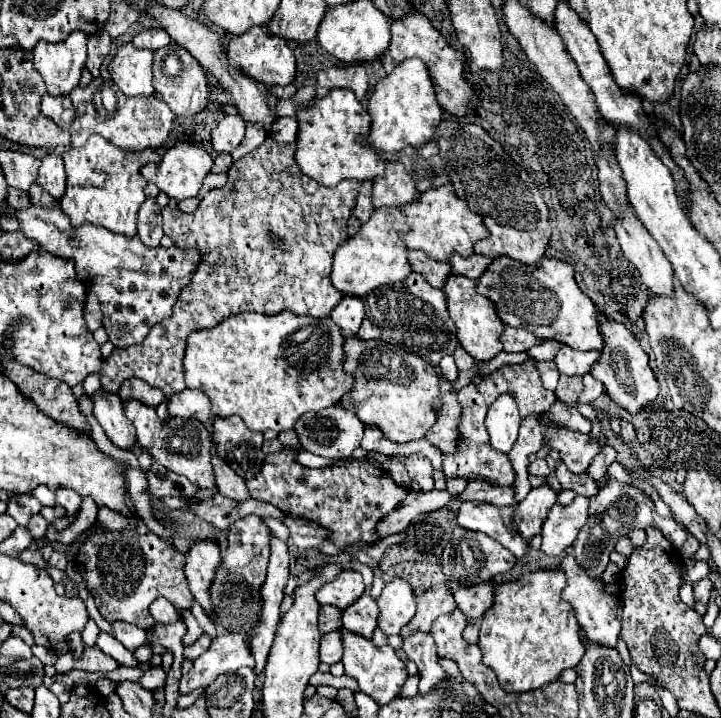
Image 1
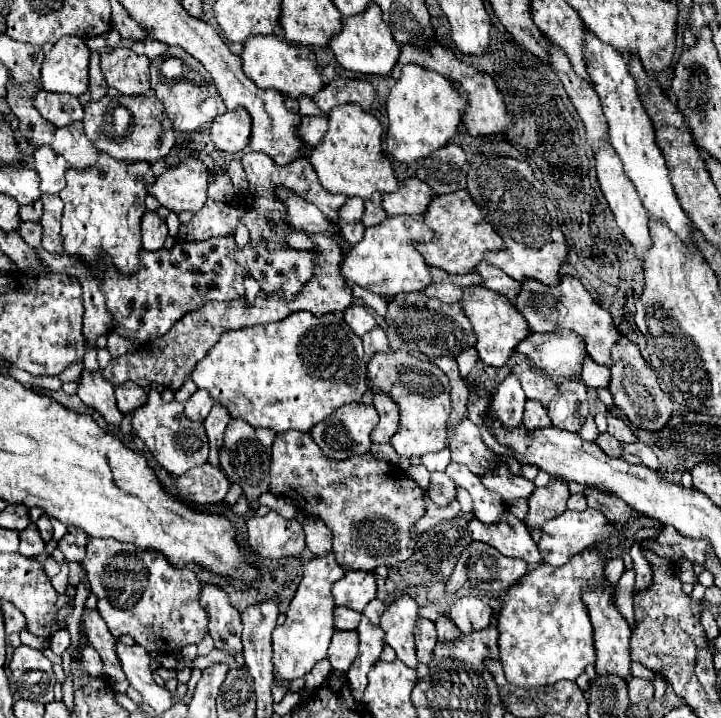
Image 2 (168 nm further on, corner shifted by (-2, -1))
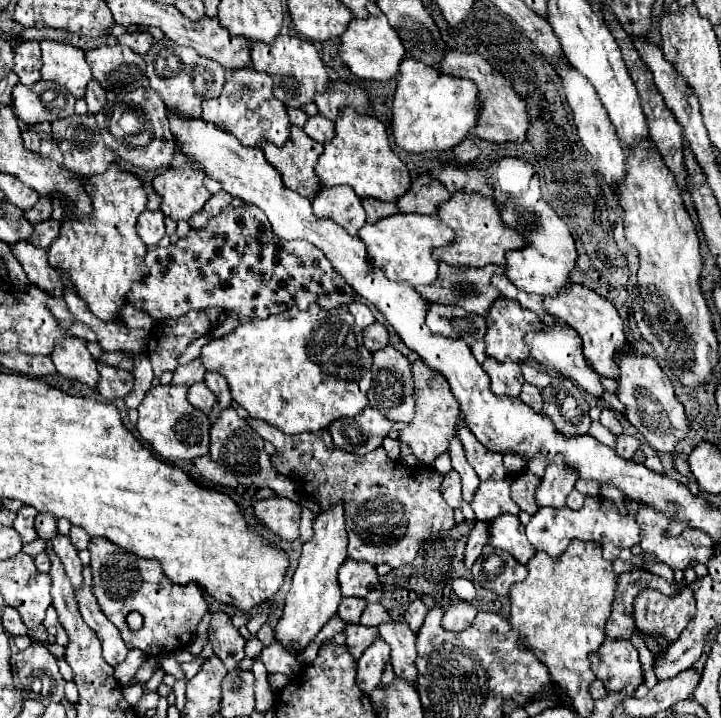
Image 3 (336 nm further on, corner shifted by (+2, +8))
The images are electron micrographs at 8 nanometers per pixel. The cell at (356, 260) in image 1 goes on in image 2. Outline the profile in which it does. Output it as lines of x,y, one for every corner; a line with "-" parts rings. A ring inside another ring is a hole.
422,216
387,217
379,227
369,227
365,231
365,237
345,255
341,273
345,275
345,279
377,295
423,291
427,285
431,285
431,275
425,259
415,249
415,243
431,241
435,235
424,223

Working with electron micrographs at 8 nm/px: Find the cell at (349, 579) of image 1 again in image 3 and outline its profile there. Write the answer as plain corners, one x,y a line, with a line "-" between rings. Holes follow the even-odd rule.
345,560
339,568
339,584
343,596
363,598
367,602
378,603
381,598
381,584
375,566
367,562

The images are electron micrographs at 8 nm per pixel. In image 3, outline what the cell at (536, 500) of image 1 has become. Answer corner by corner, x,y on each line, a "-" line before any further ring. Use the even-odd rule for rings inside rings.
555,458
555,462
547,466
545,476
541,478
541,484
537,486
537,492
535,492
537,506
563,508
567,494
573,490
575,482
577,482
575,474
567,474
567,470
563,470
563,462

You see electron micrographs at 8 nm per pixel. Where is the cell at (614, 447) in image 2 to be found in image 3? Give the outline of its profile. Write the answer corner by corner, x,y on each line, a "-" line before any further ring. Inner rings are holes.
619,434
617,436
617,444
615,444
615,452
621,454
623,458
633,458
633,452
639,448
639,440
635,436
629,434

